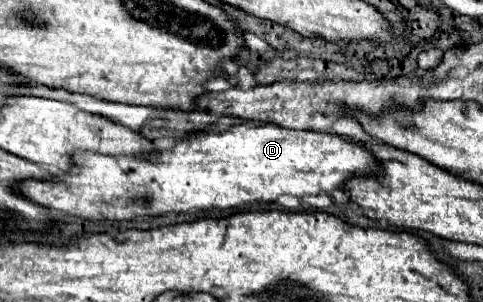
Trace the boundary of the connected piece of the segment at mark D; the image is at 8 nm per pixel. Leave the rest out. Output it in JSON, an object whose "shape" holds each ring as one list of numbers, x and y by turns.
{"shape":[[246,122,240,126,234,126,230,130,218,132,218,134,200,134,200,136,188,136,186,140,178,140,174,148,170,150,158,150,158,160,138,160,138,156,102,156,98,152,78,152,78,156,74,156,74,168,70,168,70,172,66,172,64,176,54,176,48,180,24,180,22,184,18,184,18,192,20,196,24,196,26,200,34,200,36,204,42,204,48,210,54,212,62,212,62,214,70,214,70,216,78,216,82,220,90,220,90,222,122,222,122,220,136,220,136,218,144,218,144,216,164,216,168,212,192,212,192,210,226,210,226,208,240,208,244,204,254,204,254,202,274,202,278,200,282,194,290,194,296,198,302,196,312,196,312,194,330,194,332,190,338,190,350,176,360,174,360,172,376,172,378,164,374,160,374,156,364,150,358,144,352,144,350,138,338,136,338,134,328,134,328,132,310,132,310,130,286,130,286,128,278,128,272,124,258,124,258,122]]}

